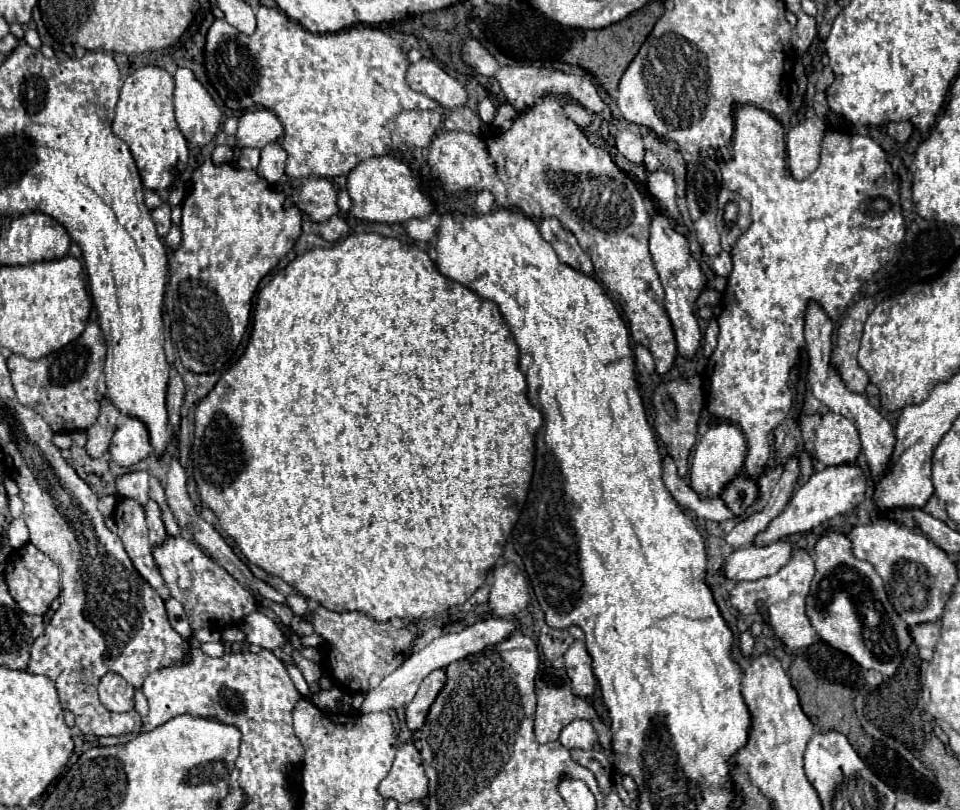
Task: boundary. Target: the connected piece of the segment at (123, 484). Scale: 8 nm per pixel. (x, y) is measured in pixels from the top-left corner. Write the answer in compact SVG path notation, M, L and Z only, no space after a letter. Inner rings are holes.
M135 471L127 473L117 479L117 493L121 497L133 499L141 507L147 505L149 501L149 473L147 471Z

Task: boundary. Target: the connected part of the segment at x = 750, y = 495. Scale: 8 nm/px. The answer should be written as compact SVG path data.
M739 473L731 483L725 485L721 499L731 509L735 517L741 517L747 507L751 507L759 497L759 485L757 479L747 477L745 473Z

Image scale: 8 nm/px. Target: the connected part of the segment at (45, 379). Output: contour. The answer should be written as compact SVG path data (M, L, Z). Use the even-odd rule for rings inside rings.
M89 323L79 339L71 341L63 349L29 361L21 355L9 357L11 381L21 405L27 405L41 413L55 433L73 433L89 429L99 415L99 401L105 395L105 339L97 323Z

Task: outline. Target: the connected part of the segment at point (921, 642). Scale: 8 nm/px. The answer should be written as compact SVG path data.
M937 623L915 625L915 627L911 627L911 637L913 637L915 645L933 649L933 645L937 643L937 637L939 637L939 625Z

